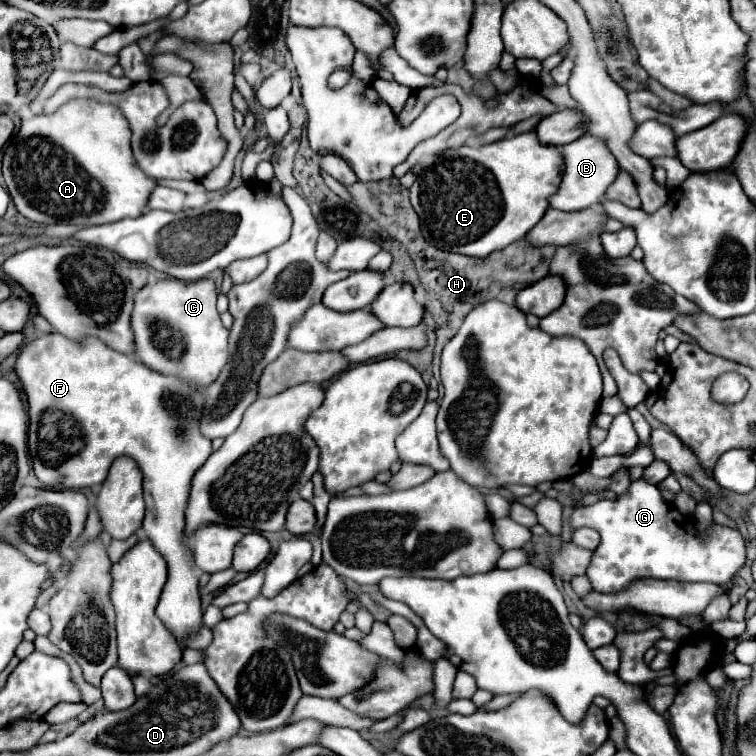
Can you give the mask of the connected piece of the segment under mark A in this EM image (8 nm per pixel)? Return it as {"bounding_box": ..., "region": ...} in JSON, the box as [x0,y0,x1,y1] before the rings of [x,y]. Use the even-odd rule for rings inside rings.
{"bounding_box":[3,100,157,226],"region":[[[71,100],[65,106],[61,106],[57,112],[53,112],[53,114],[39,114],[39,116],[23,118],[19,134],[13,136],[7,142],[7,148],[5,148],[5,156],[3,156],[3,178],[5,178],[5,184],[9,188],[11,198],[15,202],[15,208],[25,218],[29,218],[31,222],[35,222],[35,224],[79,224],[79,226],[109,224],[109,222],[119,222],[123,218],[139,218],[145,212],[147,194],[151,194],[153,186],[157,184],[155,180],[147,178],[139,170],[139,166],[135,166],[133,154],[131,154],[131,130],[129,130],[129,122],[123,118],[123,114],[119,114],[119,108],[115,108],[111,104],[99,104],[95,100]]]}

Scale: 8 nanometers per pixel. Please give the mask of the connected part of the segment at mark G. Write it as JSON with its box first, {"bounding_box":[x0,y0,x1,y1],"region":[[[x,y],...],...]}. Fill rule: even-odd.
{"bounding_box":[571,478,745,594],"region":[[[645,478],[631,482],[631,490],[617,500],[599,500],[593,506],[575,506],[571,516],[571,526],[581,528],[589,526],[601,534],[601,544],[597,546],[587,570],[587,578],[597,592],[611,594],[625,588],[635,578],[659,578],[659,580],[679,580],[679,582],[713,582],[713,584],[729,584],[733,576],[745,562],[745,540],[733,528],[715,524],[707,538],[697,534],[695,522],[689,516],[683,516],[675,506],[667,504],[661,498],[657,484],[647,482]]]}

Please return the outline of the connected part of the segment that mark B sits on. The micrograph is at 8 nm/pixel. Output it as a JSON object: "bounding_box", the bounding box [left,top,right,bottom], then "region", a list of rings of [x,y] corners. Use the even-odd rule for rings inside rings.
{"bounding_box":[551,134,619,212],"region":[[[585,134],[577,140],[565,144],[561,150],[565,156],[565,174],[563,174],[557,194],[551,196],[551,208],[563,210],[563,212],[575,212],[575,210],[583,210],[593,204],[599,204],[605,196],[605,190],[617,178],[617,172],[619,172],[617,160],[609,150],[607,140]]]}

